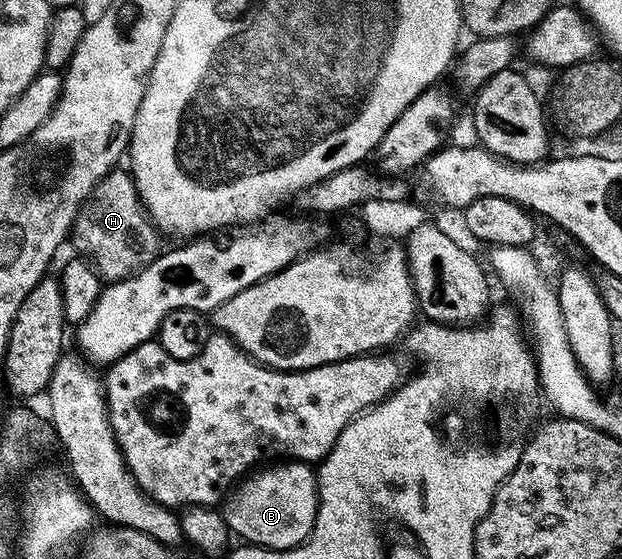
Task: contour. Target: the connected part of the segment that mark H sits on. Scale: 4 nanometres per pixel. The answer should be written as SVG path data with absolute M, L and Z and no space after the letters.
M119 166L112 168L111 172L96 182L91 195L79 207L79 213L69 233L70 239L72 241L75 239L75 248L79 251L76 253L90 261L95 271L107 282L124 280L132 276L134 272L140 272L146 264L153 262L161 252L161 247L159 248L161 233L155 227L151 217L147 215L147 209L140 203L139 192L135 189L135 180L130 171L123 169L122 172L121 169L122 167Z

